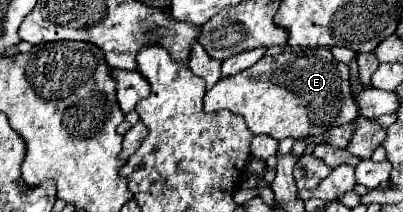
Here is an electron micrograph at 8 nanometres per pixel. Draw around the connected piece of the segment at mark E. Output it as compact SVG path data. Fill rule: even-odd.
M285 48L283 54L263 58L257 64L253 64L249 70L243 70L231 78L221 78L211 90L207 90L203 108L207 112L217 112L217 110L231 110L235 114L241 114L249 126L249 130L257 134L269 134L277 140L283 138L325 138L327 132L333 126L343 126L355 120L357 116L357 104L351 94L349 86L349 68L347 64L335 60L327 48Z

